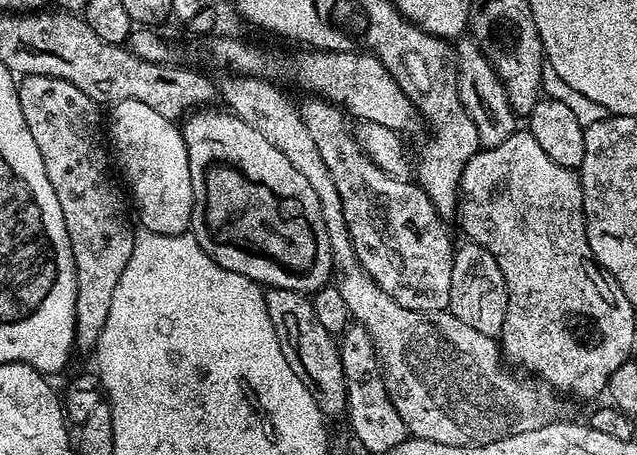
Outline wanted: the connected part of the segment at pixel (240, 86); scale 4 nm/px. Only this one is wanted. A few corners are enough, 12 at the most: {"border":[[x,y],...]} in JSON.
{"border":[[257,75],[219,81],[229,113],[312,184],[336,285],[366,318],[373,278],[358,261],[340,192],[299,107]]}

